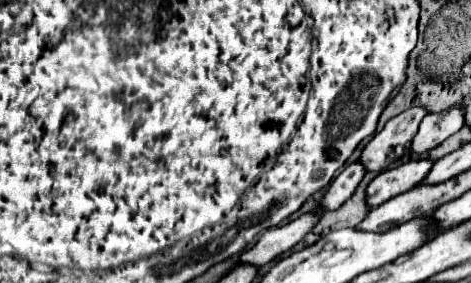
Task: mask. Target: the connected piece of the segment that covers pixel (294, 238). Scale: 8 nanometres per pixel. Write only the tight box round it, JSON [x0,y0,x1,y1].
[237,213,319,267]

